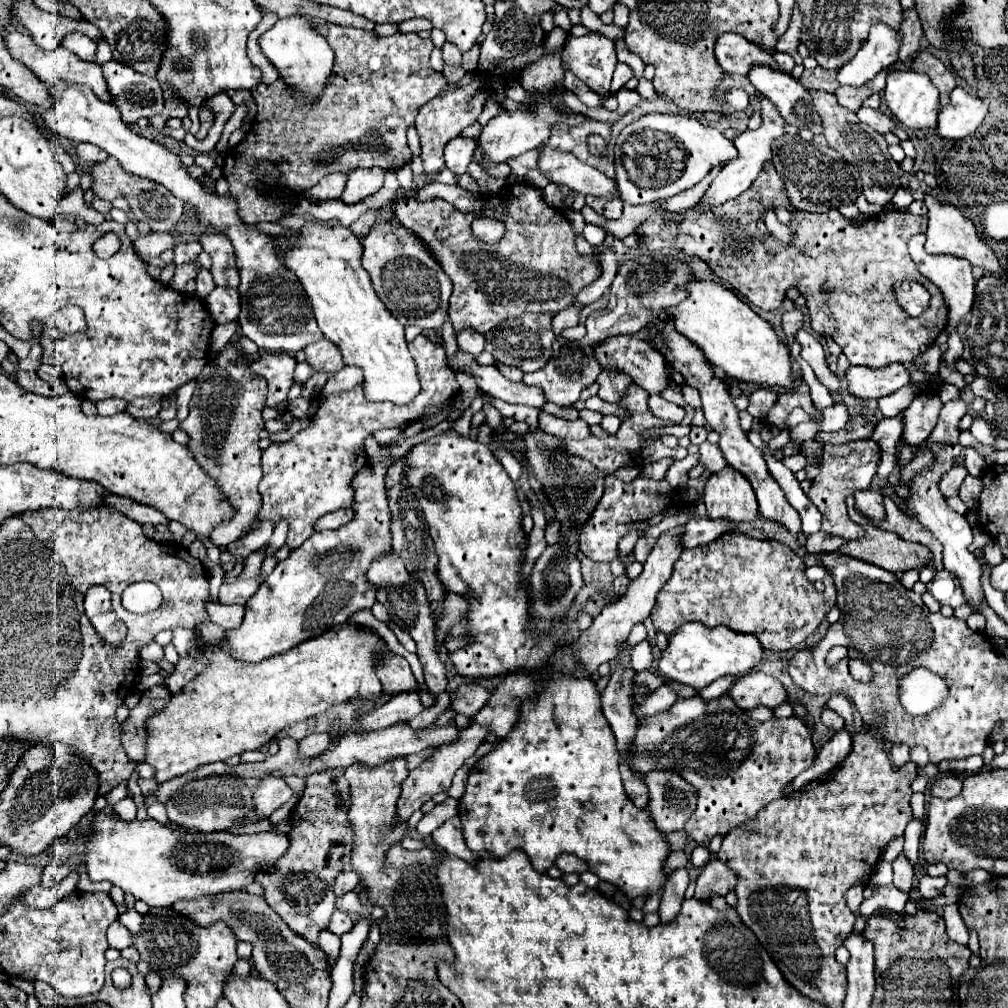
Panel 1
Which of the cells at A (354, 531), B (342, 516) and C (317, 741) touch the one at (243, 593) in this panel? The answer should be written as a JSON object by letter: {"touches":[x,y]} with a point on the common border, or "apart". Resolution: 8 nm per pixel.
{"A":{"touches":[253,593]},"B":"apart","C":"apart"}

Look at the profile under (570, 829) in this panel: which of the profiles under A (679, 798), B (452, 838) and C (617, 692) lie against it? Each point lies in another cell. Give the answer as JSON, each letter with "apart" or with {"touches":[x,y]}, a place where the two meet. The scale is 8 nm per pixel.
{"A":{"touches":[654,822]},"B":{"touches":[464,837]},"C":{"touches":[608,724]}}

